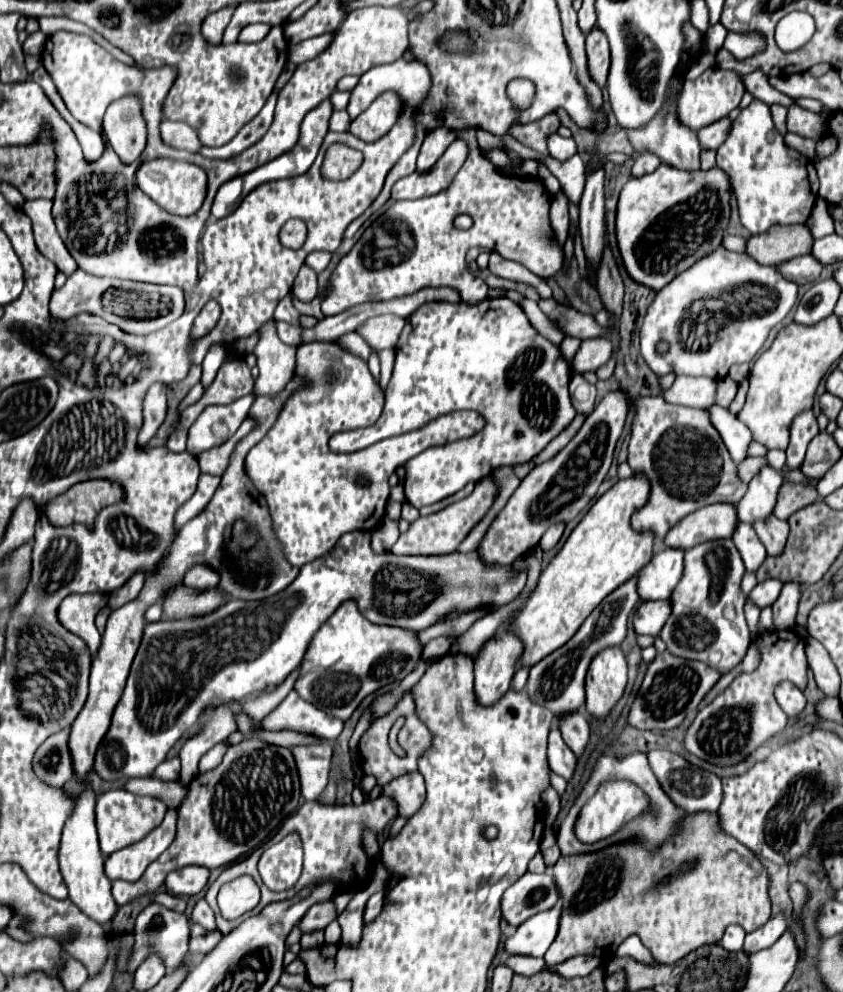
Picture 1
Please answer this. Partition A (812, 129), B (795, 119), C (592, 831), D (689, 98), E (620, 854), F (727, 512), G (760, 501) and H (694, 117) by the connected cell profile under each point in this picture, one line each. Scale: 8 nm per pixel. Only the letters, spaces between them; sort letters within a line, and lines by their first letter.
A B
C
D H
E
F
G

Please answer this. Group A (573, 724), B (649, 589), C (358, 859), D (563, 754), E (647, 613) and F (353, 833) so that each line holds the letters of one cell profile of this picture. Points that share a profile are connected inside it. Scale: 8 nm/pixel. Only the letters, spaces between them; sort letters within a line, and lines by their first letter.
A
B
C F
D
E

